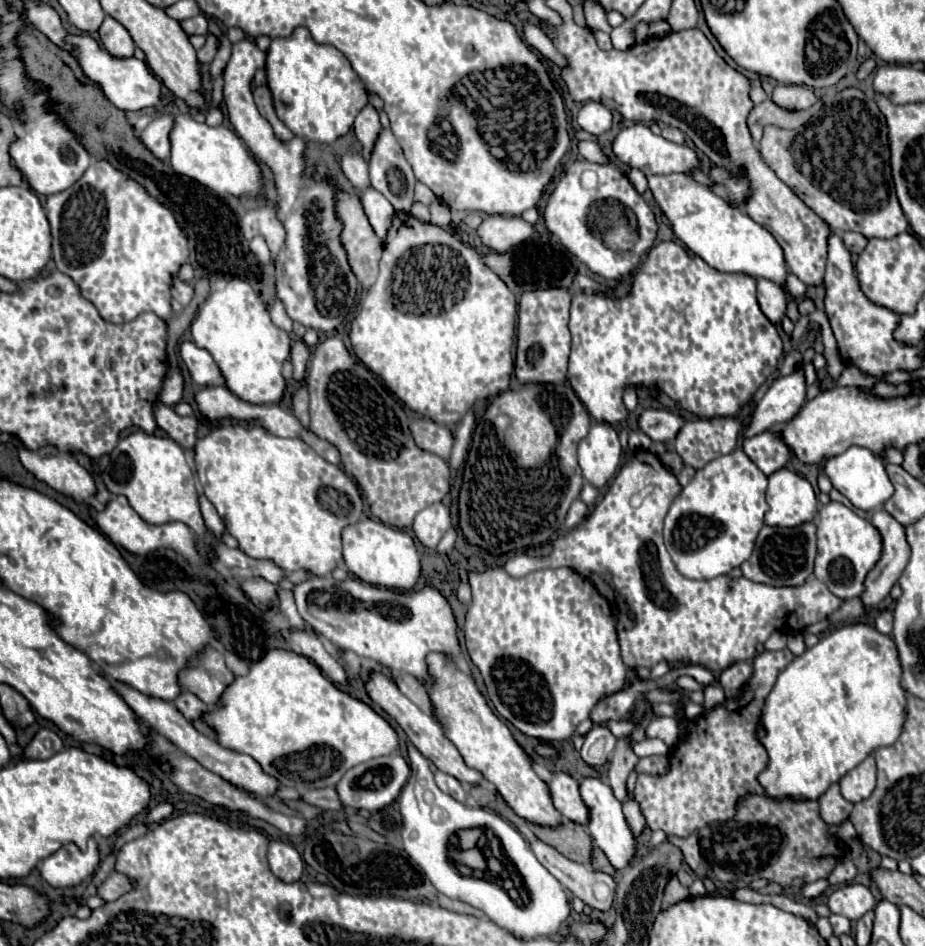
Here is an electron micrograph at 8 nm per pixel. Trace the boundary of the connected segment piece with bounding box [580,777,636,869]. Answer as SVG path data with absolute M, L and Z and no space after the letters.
M582 777L580 779L580 797L582 797L584 805L588 805L588 825L586 825L586 829L592 835L594 843L606 853L606 857L610 859L610 863L616 869L624 869L636 853L634 851L636 849L636 839L634 839L626 819L624 819L620 801L614 797L612 789L596 777Z

